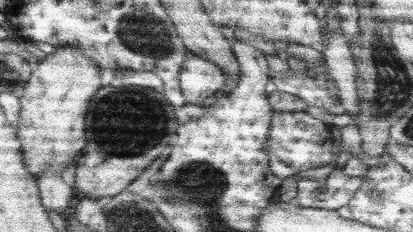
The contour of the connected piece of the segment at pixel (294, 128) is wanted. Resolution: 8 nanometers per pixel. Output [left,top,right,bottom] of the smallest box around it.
[264,112,333,172]

